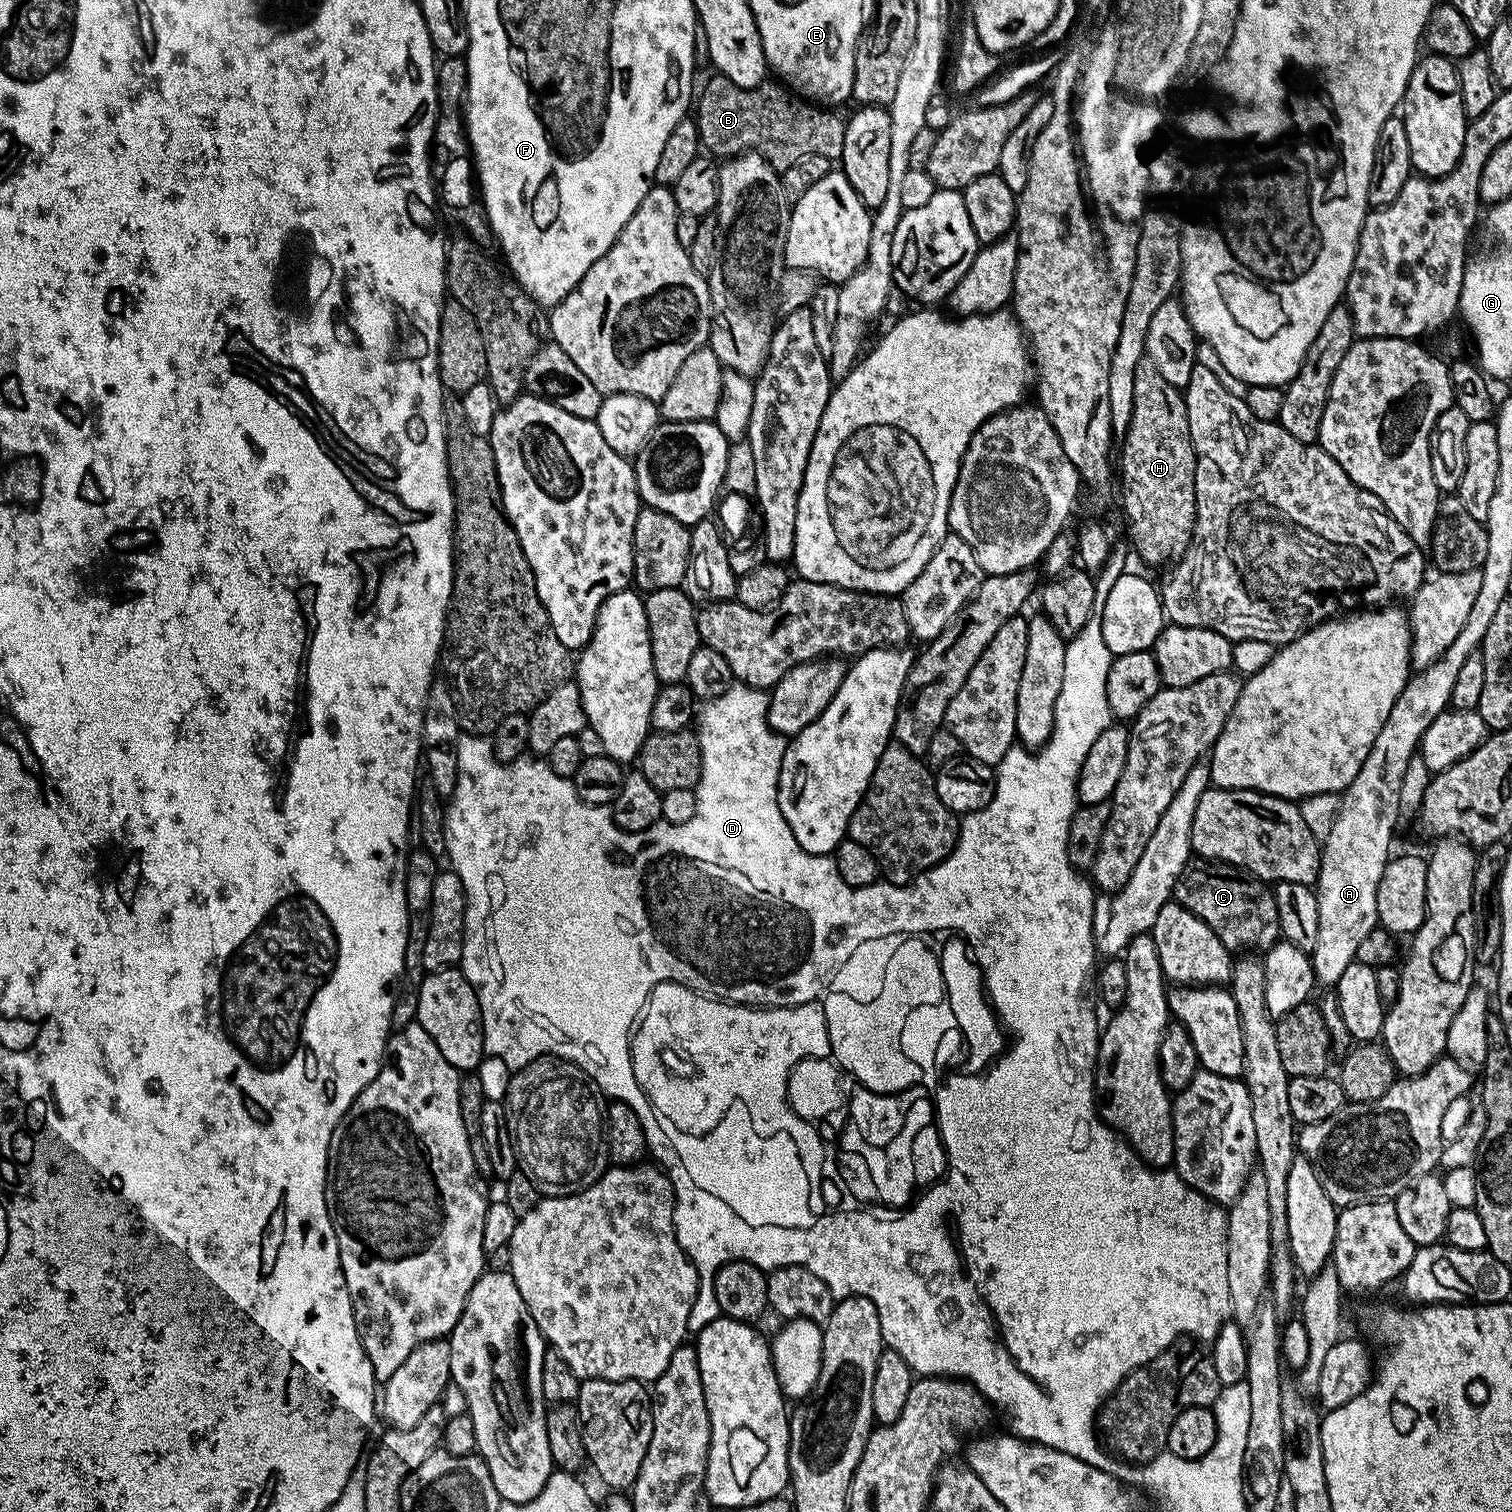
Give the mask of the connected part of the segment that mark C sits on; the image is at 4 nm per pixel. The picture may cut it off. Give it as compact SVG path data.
M1203 858L1189 859L1176 884L1174 900L1202 918L1202 922L1218 934L1218 942L1233 954L1256 950L1252 948L1267 950L1281 939L1275 891L1265 881L1257 880L1231 864L1209 862Z

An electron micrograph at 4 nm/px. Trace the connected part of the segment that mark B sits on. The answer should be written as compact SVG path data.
M712 74L704 89L701 92L699 89L694 104L701 145L716 158L739 156L745 150L757 152L777 170L794 166L798 158L810 154L822 154L833 162L839 161L842 120L832 113L835 111L793 94L783 83L775 83L739 88L730 78Z

